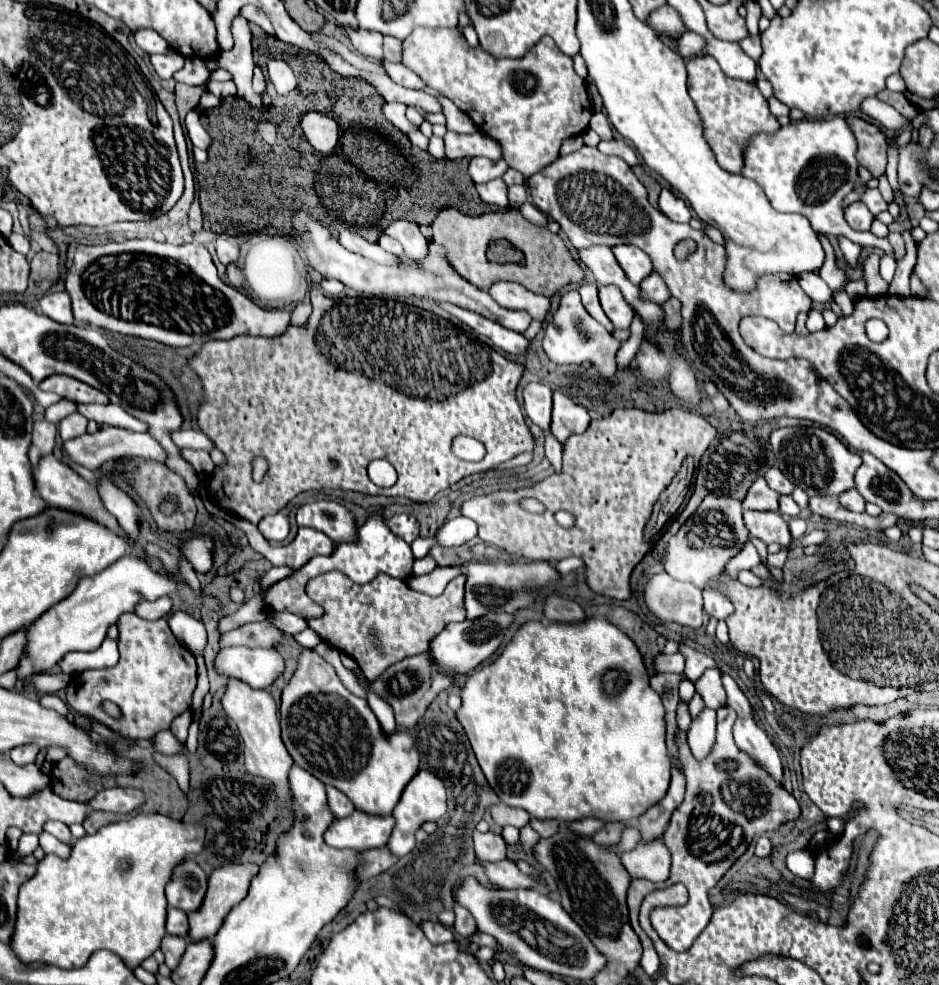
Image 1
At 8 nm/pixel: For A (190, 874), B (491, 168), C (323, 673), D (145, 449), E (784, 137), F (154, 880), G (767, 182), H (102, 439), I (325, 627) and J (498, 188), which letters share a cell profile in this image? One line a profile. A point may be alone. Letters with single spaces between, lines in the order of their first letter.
A
B
C
D H
E G
F
I
J

